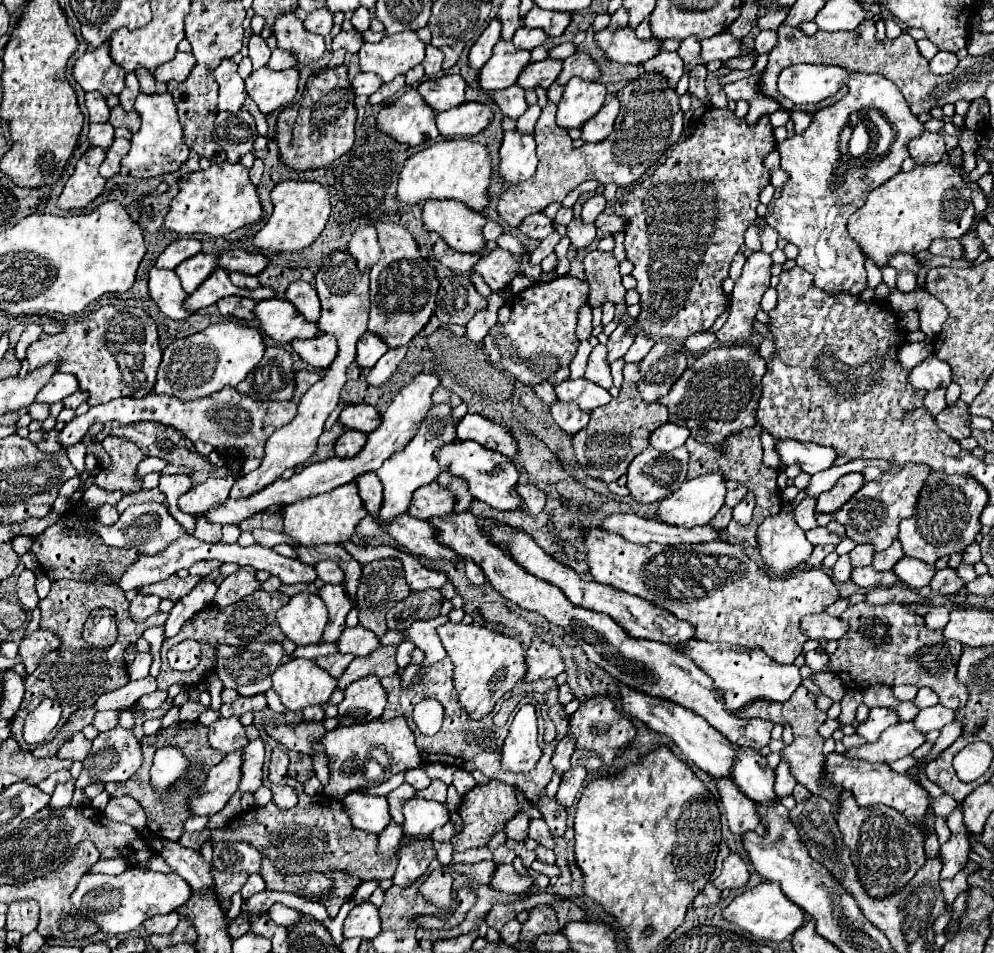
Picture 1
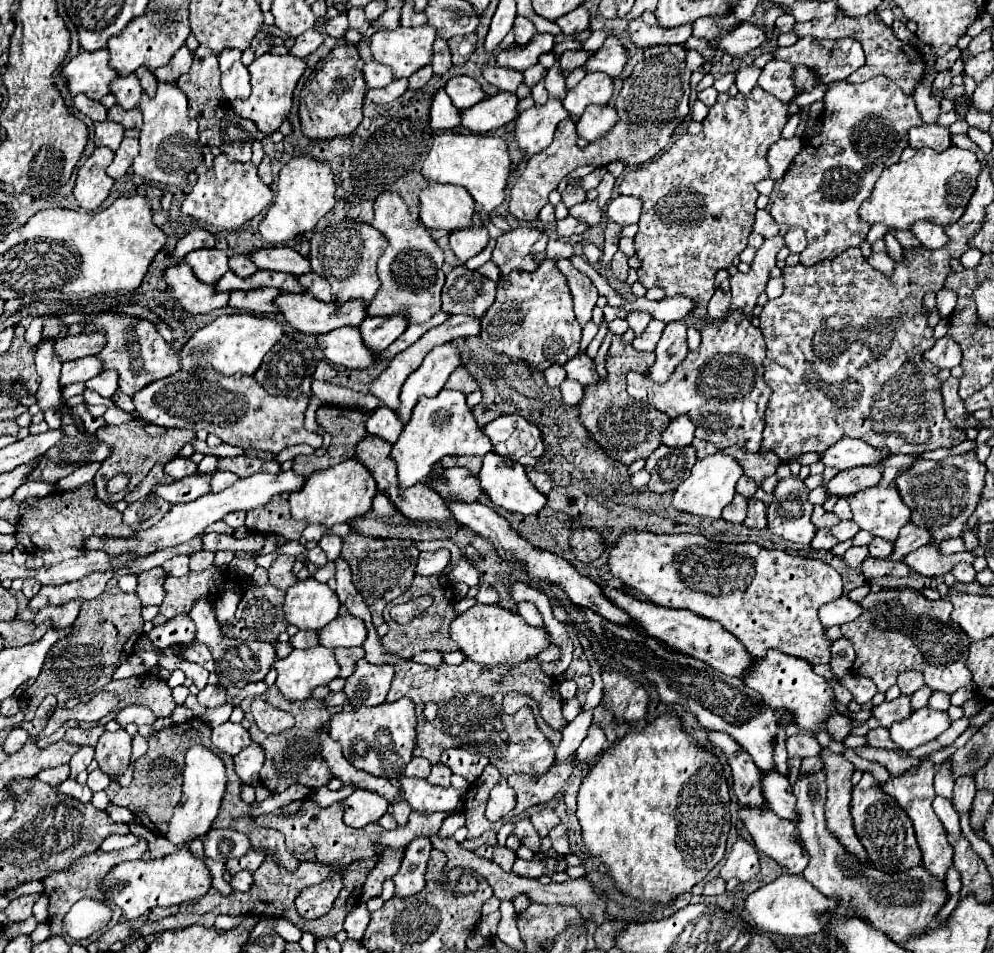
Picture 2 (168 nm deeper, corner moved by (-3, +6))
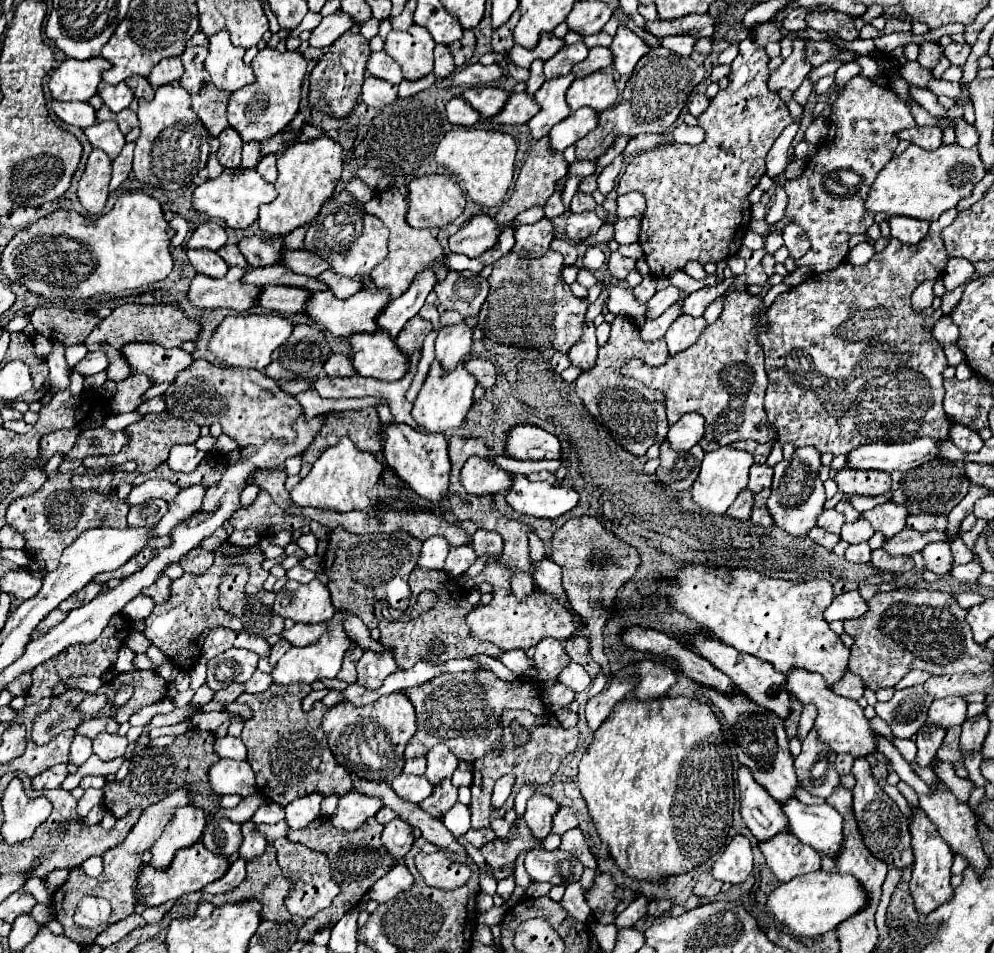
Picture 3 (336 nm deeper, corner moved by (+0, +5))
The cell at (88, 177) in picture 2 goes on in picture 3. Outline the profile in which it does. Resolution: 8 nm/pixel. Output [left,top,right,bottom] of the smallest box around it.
[78,150,112,214]

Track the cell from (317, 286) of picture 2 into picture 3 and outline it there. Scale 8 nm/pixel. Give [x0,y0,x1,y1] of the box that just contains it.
[318,272,362,298]

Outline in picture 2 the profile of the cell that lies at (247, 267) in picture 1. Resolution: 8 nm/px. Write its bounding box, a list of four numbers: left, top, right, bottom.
[249,247,311,275]

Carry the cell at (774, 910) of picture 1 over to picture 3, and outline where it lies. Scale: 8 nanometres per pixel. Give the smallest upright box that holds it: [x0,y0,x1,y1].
[766,872,866,936]

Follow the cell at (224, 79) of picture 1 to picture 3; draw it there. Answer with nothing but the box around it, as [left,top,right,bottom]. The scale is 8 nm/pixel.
[206,30,254,92]

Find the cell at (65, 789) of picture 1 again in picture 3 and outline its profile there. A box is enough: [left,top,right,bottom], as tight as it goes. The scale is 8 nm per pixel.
[70,734,92,766]

